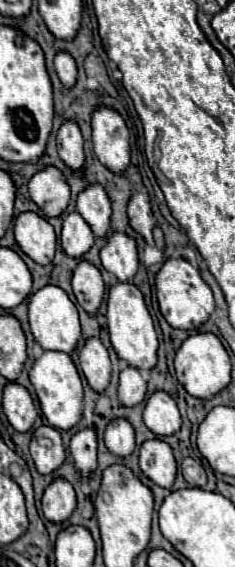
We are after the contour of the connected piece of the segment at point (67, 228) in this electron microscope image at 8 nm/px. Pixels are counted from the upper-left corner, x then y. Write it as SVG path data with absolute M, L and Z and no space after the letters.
M73 211L65 215L63 231L61 231L61 247L69 257L75 257L75 259L83 257L91 249L93 241L95 241L95 235L89 223L81 219L81 213Z

